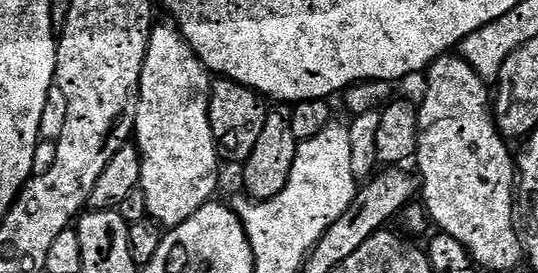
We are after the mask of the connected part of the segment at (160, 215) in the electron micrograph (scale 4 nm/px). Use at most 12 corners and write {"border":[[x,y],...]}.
{"border":[[153,25],[134,145],[148,218],[217,197],[213,75]]}

